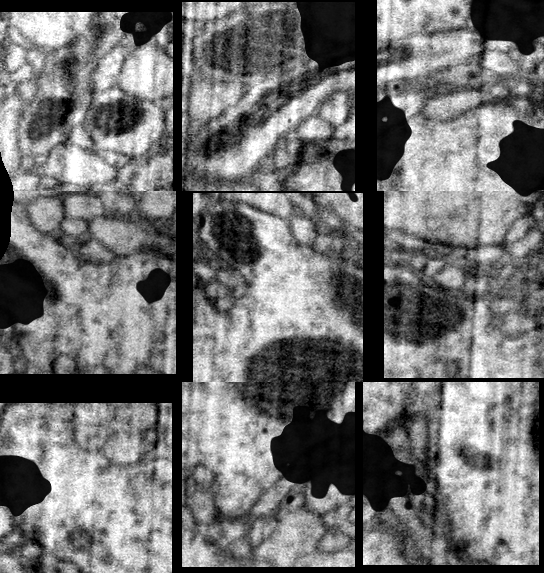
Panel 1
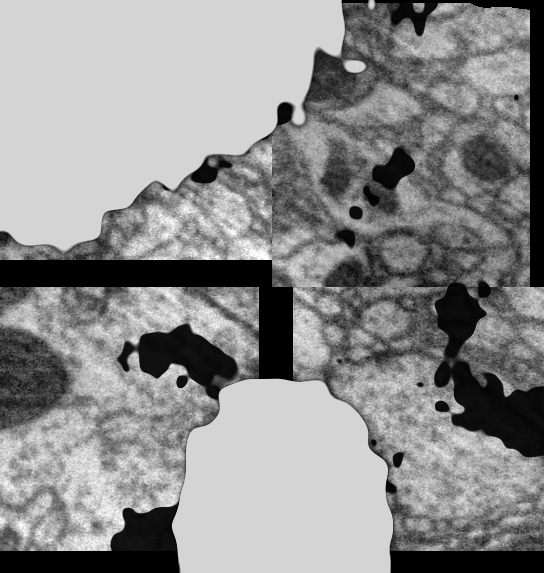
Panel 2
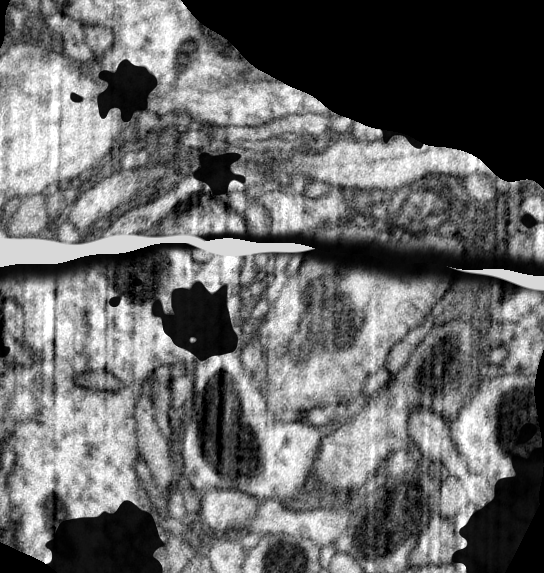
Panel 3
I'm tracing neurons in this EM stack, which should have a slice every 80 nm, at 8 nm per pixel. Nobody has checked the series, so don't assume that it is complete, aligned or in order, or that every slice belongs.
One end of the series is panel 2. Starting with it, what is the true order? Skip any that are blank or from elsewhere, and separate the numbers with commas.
2, 1, 3

